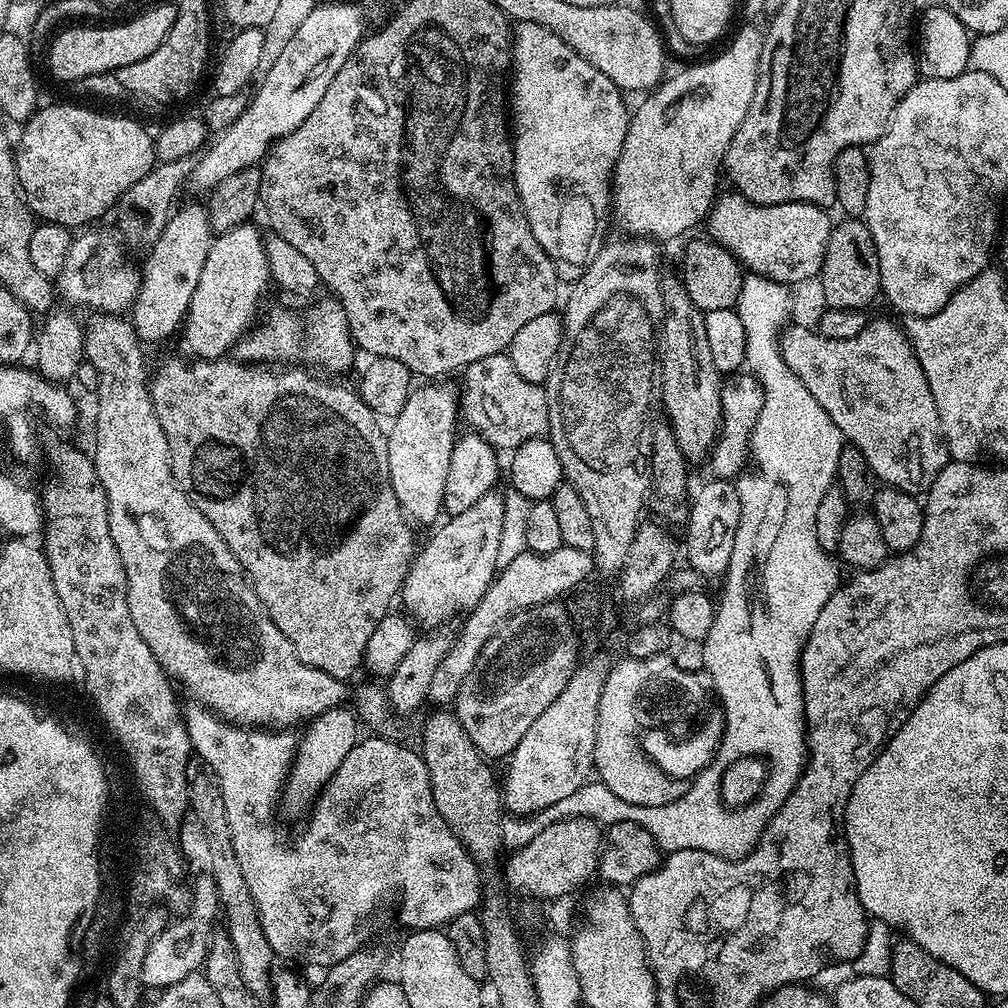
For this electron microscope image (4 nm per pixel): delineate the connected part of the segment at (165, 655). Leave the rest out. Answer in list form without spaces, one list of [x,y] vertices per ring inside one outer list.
[[[98,376],[94,414],[96,449],[91,449],[90,455],[102,490],[106,490],[110,538],[114,538],[118,554],[122,554],[126,570],[130,618],[169,677],[176,682],[181,680],[196,695],[193,697],[220,719],[260,730],[288,730],[296,726],[292,724],[303,725],[326,710],[341,707],[347,701],[344,699],[349,685],[314,666],[306,666],[294,654],[294,646],[274,626],[230,546],[226,546],[218,530],[214,530],[177,484],[172,473],[170,446],[166,434],[162,434],[162,422],[158,422],[151,391],[144,398],[128,398],[126,404],[118,402],[114,408],[104,408],[102,376]]]

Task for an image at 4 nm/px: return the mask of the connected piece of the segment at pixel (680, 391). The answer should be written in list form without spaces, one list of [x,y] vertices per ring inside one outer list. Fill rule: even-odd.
[[[665,275],[660,281],[664,303],[664,323],[660,325],[660,361],[662,382],[660,399],[666,423],[674,430],[678,450],[696,466],[699,460],[707,461],[722,427],[720,390],[722,373],[714,366],[710,355],[710,342],[706,339],[704,313],[686,294],[679,275]]]

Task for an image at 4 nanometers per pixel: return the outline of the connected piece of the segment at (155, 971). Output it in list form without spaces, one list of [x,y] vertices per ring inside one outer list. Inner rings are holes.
[[[218,888],[206,893],[204,899],[198,900],[198,890],[191,890],[190,907],[181,917],[169,923],[162,934],[148,947],[146,958],[143,960],[143,982],[145,987],[163,990],[170,985],[177,985],[186,977],[195,975],[204,965],[211,938],[214,934],[214,922],[220,914]]]

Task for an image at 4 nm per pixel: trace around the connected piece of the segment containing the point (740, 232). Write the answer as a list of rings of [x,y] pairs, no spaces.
[[[735,190],[717,195],[708,212],[707,235],[725,248],[749,273],[785,286],[815,281],[822,270],[832,233],[829,209],[810,202],[756,204]]]

